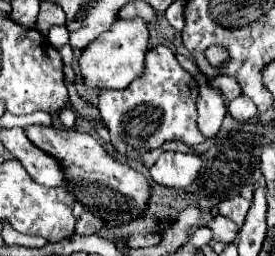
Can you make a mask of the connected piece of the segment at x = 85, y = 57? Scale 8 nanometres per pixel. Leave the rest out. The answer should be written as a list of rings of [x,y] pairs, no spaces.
[[[117,19],[109,31],[105,31],[79,59],[81,75],[87,87],[125,89],[145,71],[145,55],[149,45],[149,25],[143,19]]]

